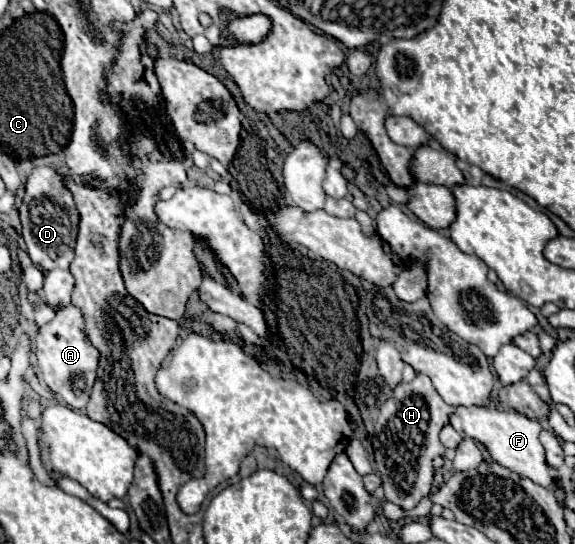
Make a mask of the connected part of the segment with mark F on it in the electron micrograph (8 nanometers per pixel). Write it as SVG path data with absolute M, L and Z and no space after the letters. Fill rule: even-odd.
M457 406L455 412L449 416L449 424L461 434L469 436L471 440L479 442L485 446L489 456L499 462L501 466L531 478L533 482L545 486L545 488L555 488L553 486L553 470L545 466L545 454L543 446L539 442L539 432L543 430L537 420L529 420L523 414L517 412L505 412L497 408L485 408L485 406Z

